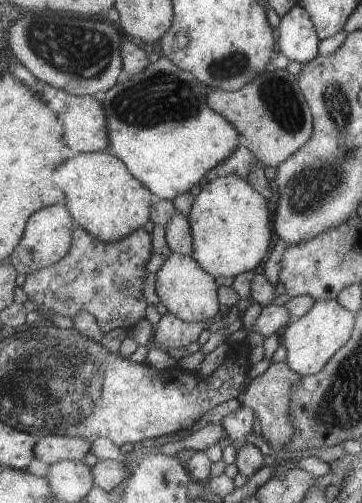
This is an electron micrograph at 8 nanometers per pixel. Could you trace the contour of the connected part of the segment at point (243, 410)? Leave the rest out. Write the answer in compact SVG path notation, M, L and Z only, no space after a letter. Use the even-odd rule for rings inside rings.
M241 405L234 413L222 418L220 423L227 433L230 452L245 444L246 437L253 433L252 429L254 429L256 418L254 409L248 408L246 405Z

